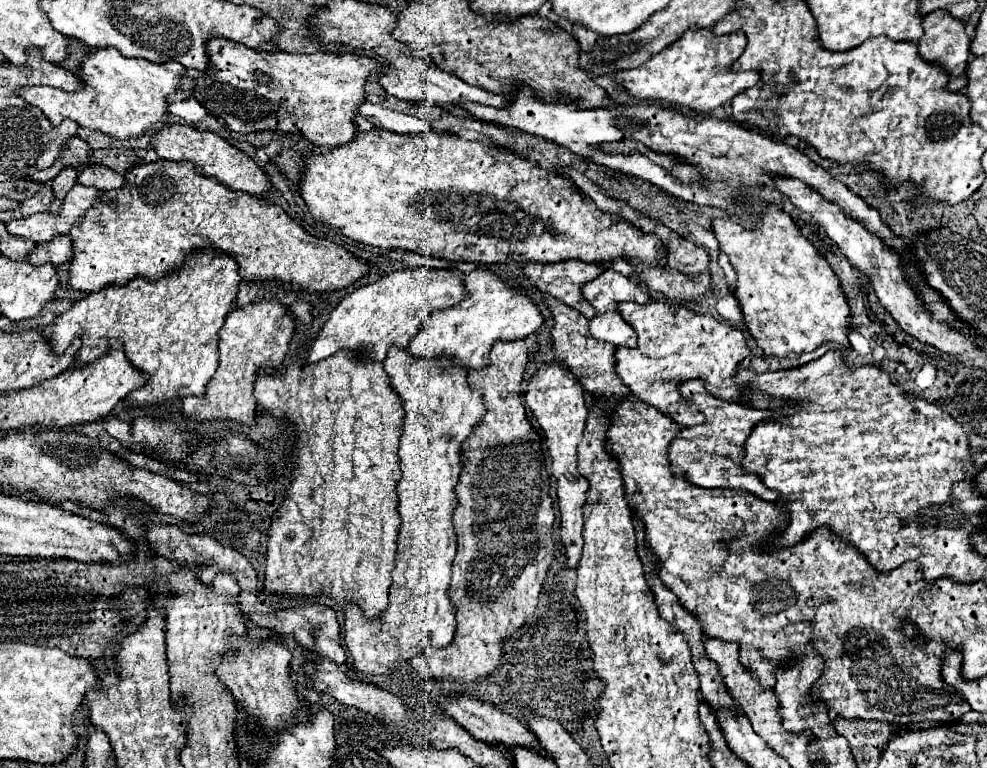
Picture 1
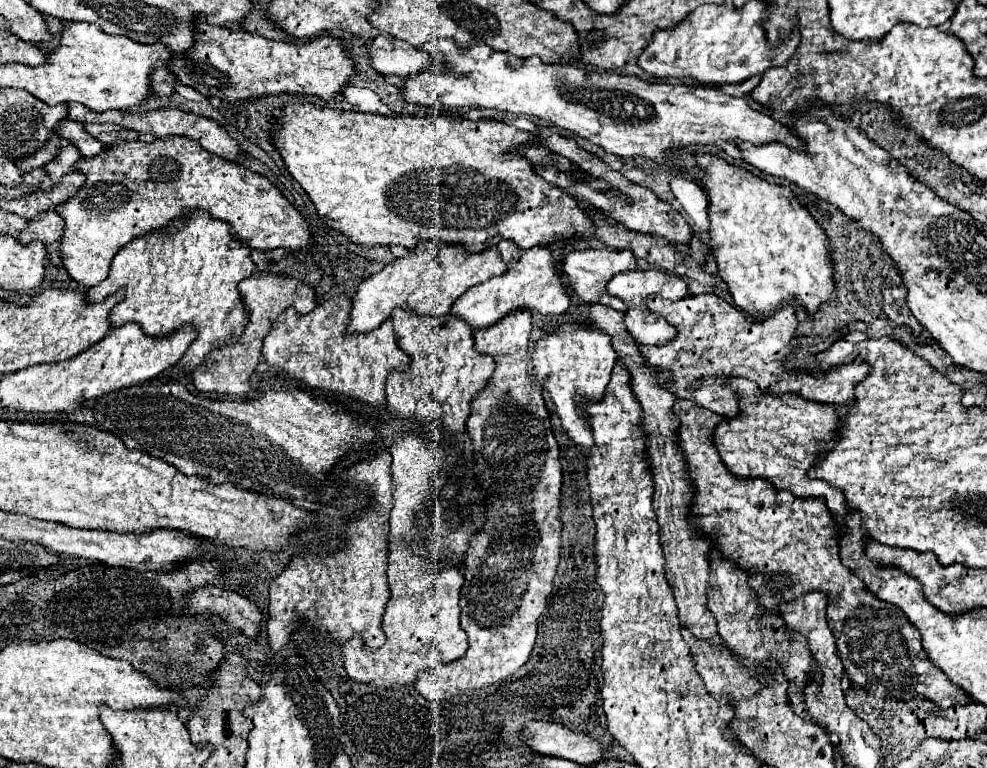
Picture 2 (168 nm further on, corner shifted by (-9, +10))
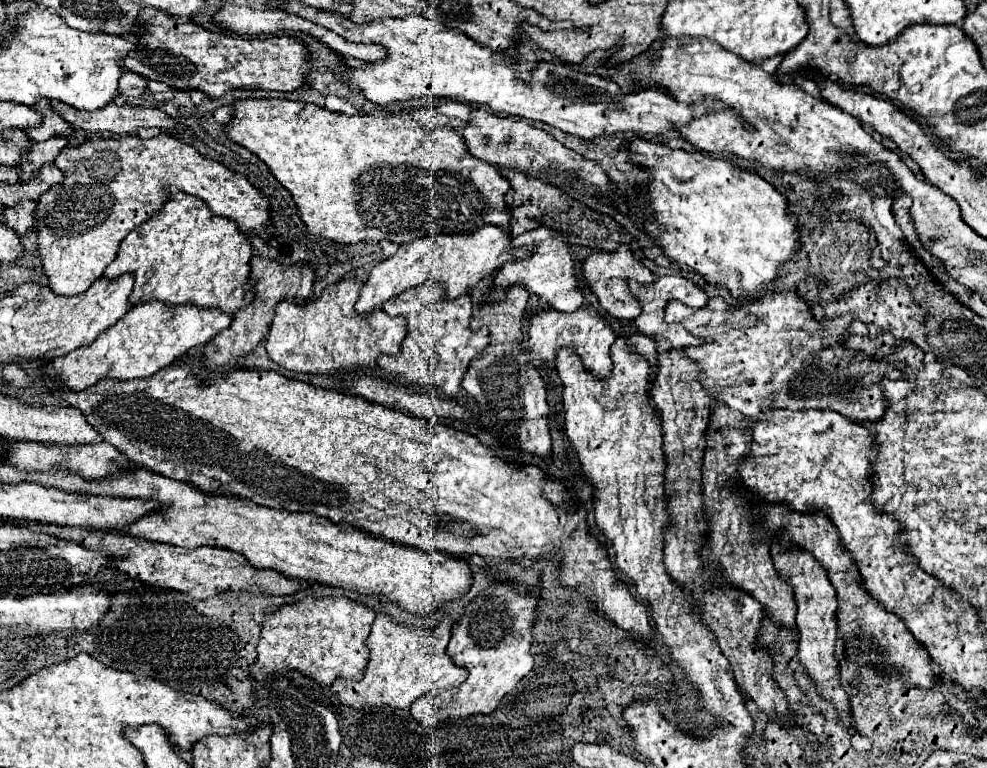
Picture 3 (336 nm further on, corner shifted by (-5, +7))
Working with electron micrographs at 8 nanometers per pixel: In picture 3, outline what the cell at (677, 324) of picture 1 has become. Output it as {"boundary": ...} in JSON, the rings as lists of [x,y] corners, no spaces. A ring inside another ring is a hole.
{"boundary":[[[768,291],[739,307],[725,303],[723,297],[709,299],[709,303],[701,309],[687,307],[679,301],[669,301],[665,307],[665,321],[677,321],[691,331],[691,335],[705,339],[699,347],[683,349],[687,359],[703,365],[697,381],[701,381],[713,401],[723,401],[729,409],[735,409],[753,421],[761,419],[763,405],[791,411],[831,409],[851,421],[877,421],[885,411],[887,403],[879,381],[885,377],[885,371],[893,367],[863,355],[863,351],[845,349],[843,343],[839,343],[839,337],[851,323],[851,313],[845,313],[833,321],[817,321],[807,303],[795,291]]]}

